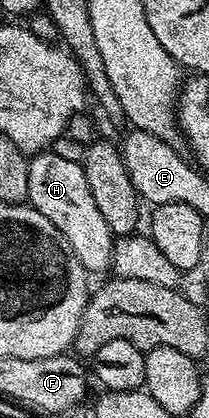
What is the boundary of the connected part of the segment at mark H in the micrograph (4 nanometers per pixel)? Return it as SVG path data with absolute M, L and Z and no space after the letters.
M45 149L29 158L30 183L27 202L38 213L42 213L42 217L46 217L50 225L57 227L62 237L66 237L85 272L107 272L112 266L114 242L110 225L106 225L102 213L98 213L98 205L94 205L94 196L90 193L90 185L86 185L83 166L77 160L75 163L64 155L55 155L54 152L55 150Z

